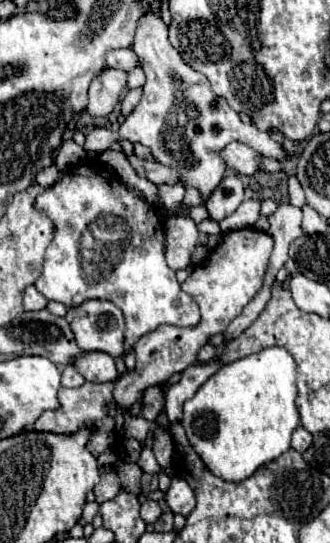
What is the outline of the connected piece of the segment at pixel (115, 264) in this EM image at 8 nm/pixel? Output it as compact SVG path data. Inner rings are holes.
M89 163L79 165L79 167L63 173L63 177L55 185L51 185L41 195L37 195L35 209L43 211L55 227L53 241L45 253L43 273L35 281L37 291L43 293L51 301L63 303L65 307L75 307L77 303L85 303L89 299L107 299L107 301L115 303L125 315L125 351L123 351L123 357L135 347L135 343L143 335L155 331L159 325L195 327L199 323L197 303L185 291L181 291L181 285L175 279L175 271L171 271L167 261L165 261L165 249L163 249L165 233L163 233L163 225L161 225L159 215L157 215L157 209L151 203L147 203L145 199L131 195L125 189L125 185L121 185L117 181L115 175L103 173L103 169L93 167ZM105 213L125 219L125 223L129 223L129 227L131 227L131 243L127 243L127 247L123 247L123 259L119 259L119 243L103 243L101 251L95 251L95 247L93 247L95 231L87 231L87 227L91 227L91 223L95 223L97 217L101 217Z

